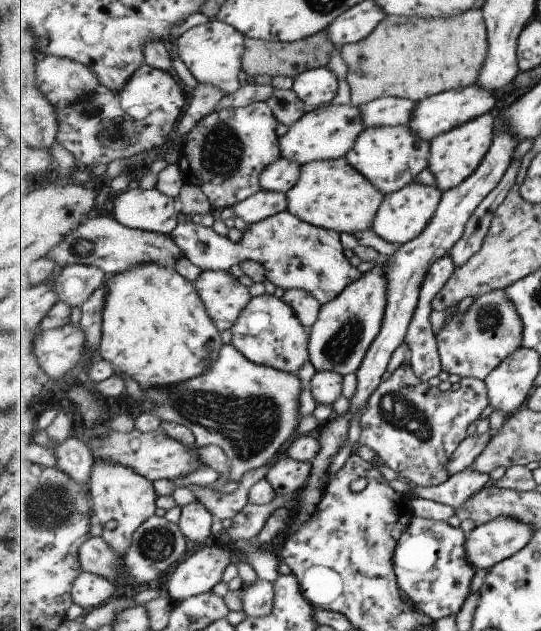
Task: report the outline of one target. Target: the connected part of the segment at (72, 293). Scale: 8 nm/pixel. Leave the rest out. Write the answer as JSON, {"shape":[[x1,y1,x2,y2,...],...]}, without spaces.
{"shape":[[80,263,70,265,56,278,56,288,59,292,57,302,64,301,72,307,80,307,106,280,108,274,100,267]]}

